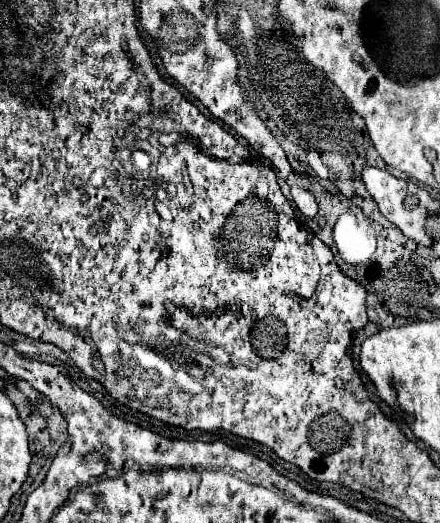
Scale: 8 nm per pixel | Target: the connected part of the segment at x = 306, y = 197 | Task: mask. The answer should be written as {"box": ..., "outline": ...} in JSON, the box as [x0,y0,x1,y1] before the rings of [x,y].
{"box":[289,182,317,218],"outline":[[[289,182],[289,184],[291,184],[289,188],[291,188],[291,196],[293,196],[293,202],[295,202],[297,210],[299,210],[305,218],[313,218],[313,216],[317,214],[317,200],[315,200],[315,196],[313,196],[311,192],[299,188],[299,186],[293,184],[293,182]]]}

